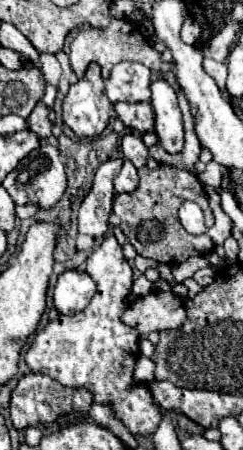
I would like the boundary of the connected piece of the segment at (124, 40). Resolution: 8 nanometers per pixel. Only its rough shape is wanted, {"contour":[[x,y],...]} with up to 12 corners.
{"contour":[[112,19],[84,29],[70,45],[78,79],[96,61],[104,79],[122,61],[168,73],[144,27]]}

